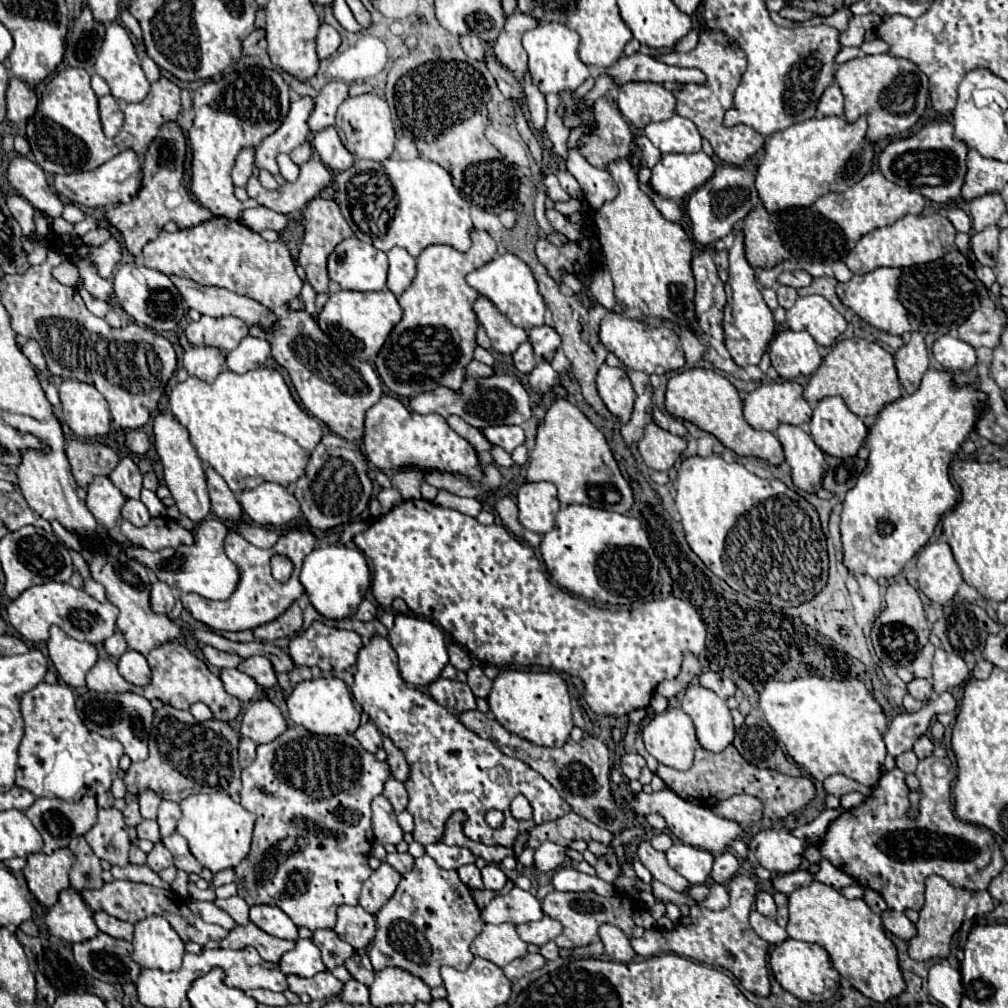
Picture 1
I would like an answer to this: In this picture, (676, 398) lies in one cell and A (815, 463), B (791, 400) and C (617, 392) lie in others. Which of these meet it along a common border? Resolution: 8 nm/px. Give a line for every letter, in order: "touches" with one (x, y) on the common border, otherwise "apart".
A: touches (781, 445)
B: touches (750, 424)
C: apart

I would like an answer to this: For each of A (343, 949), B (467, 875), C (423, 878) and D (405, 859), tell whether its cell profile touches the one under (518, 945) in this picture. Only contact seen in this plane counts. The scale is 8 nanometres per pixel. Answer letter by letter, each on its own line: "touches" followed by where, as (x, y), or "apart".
A: apart
B: apart
C: touches (474, 939)
D: apart

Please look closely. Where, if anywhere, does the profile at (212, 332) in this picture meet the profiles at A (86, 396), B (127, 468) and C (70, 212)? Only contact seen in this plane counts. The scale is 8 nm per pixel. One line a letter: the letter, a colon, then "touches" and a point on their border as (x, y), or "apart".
A: apart
B: apart
C: apart

